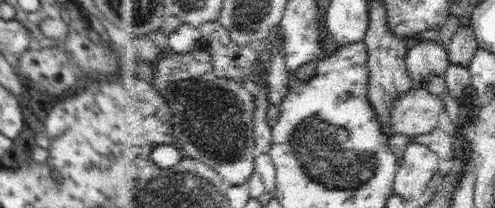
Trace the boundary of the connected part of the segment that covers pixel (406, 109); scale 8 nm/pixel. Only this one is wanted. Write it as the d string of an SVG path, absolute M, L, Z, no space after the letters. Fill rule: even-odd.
M427 87L413 88L402 98L395 100L392 120L393 134L418 136L438 130L440 116L446 112L442 96L432 94Z

